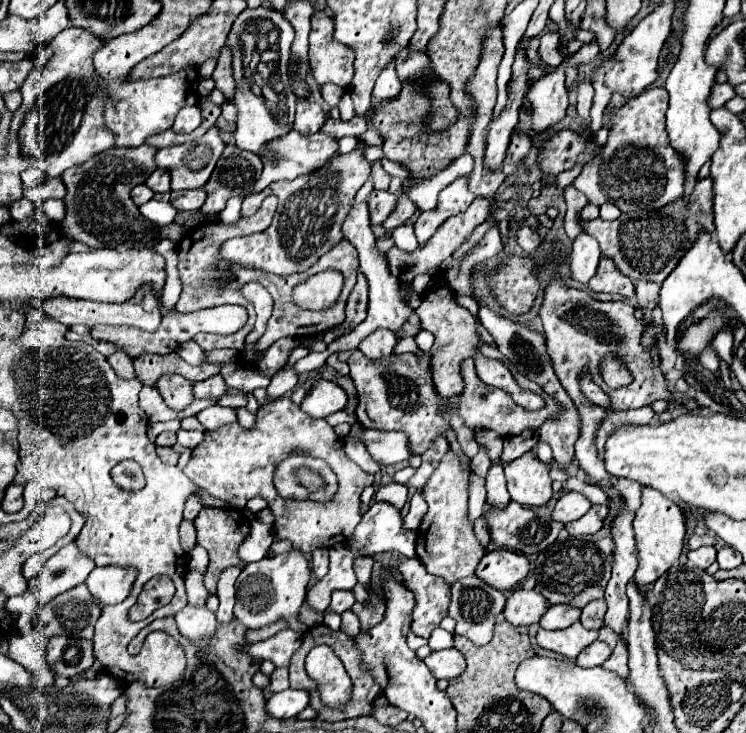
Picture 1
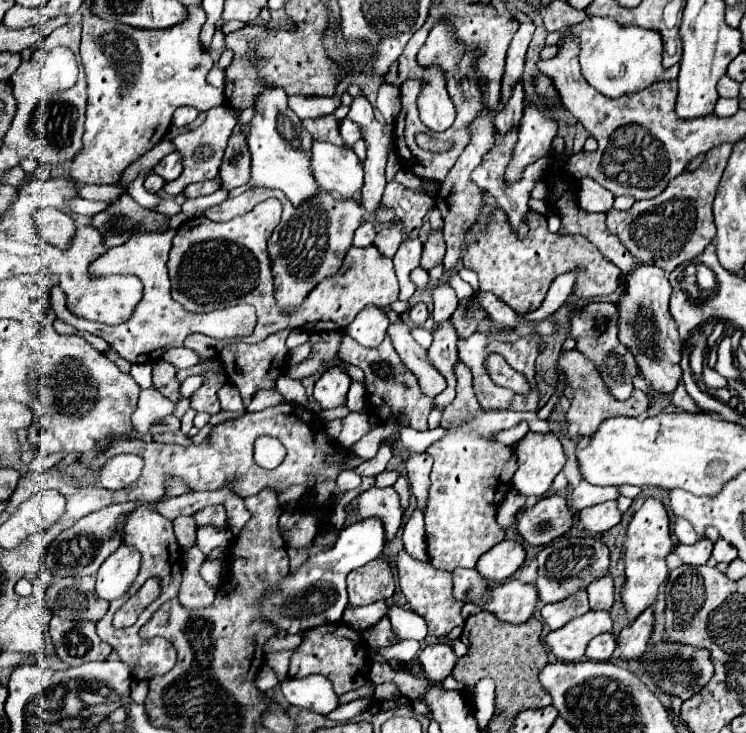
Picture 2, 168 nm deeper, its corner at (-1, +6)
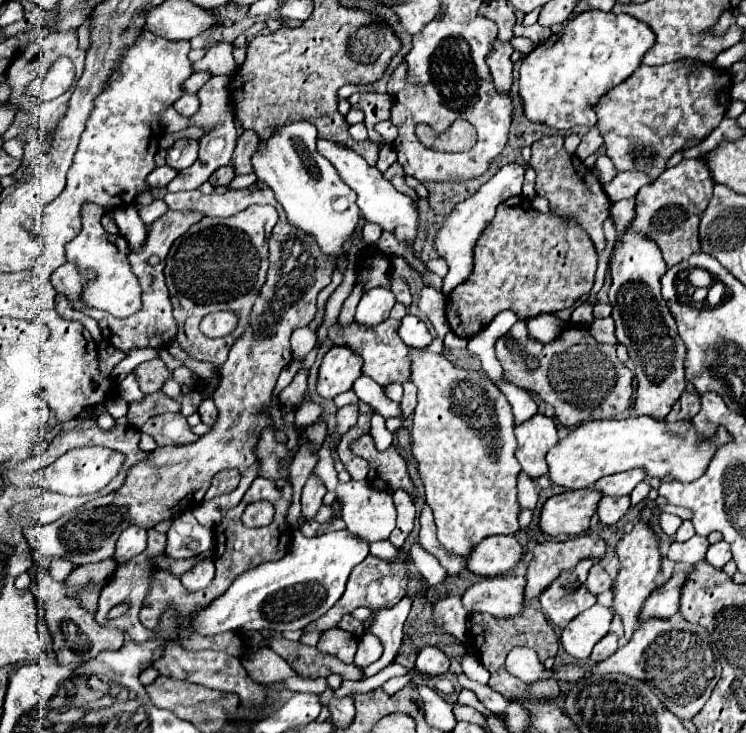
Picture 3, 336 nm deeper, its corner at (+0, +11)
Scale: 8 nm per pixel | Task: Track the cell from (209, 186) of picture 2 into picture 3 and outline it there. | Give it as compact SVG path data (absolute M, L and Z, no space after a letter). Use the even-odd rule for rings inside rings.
M222 167L222 169L216 169L216 171L210 175L210 183L212 183L214 187L228 185L232 179L234 179L234 169L232 169L232 167Z

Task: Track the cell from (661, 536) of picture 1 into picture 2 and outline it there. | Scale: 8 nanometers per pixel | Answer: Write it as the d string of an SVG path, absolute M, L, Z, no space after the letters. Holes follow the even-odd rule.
M647 498L645 504L635 512L629 528L627 528L627 544L625 544L625 590L623 590L623 606L627 610L629 620L635 620L645 608L649 608L659 592L659 586L665 582L669 570L665 566L667 554L673 550L671 534L669 534L669 516L665 506Z

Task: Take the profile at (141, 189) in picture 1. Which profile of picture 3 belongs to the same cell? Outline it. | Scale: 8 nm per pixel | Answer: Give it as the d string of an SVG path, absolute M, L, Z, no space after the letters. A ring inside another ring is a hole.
M164 165L164 167L158 167L150 173L150 177L146 177L146 183L154 189L154 187L166 187L174 177L178 175L178 171L174 171L172 167Z

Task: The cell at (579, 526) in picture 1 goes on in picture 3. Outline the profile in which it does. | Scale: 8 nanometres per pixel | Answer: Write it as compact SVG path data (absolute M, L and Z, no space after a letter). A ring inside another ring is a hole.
M602 497L600 503L598 503L598 509L596 509L596 519L602 523L602 525L614 525L620 521L620 517L628 511L630 507L630 497Z

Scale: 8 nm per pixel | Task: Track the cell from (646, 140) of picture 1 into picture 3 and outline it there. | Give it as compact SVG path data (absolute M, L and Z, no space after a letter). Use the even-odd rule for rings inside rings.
M640 65L622 85L610 89L594 105L598 115L596 127L600 129L616 173L642 171L656 179L666 171L666 163L676 151L682 151L692 139L706 139L720 125L730 103L730 89L730 73L708 65Z

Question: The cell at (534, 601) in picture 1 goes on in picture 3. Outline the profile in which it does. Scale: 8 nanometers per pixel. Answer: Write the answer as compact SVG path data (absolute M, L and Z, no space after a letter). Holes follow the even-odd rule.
M492 577L474 583L462 595L464 609L468 613L480 611L490 613L494 617L514 617L524 609L524 577Z

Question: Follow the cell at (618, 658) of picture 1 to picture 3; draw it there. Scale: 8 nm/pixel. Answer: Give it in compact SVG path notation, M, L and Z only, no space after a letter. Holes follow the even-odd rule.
M686 571L674 575L662 587L654 589L642 607L640 621L648 621L650 617L666 617L666 619L672 617L678 611L680 587L684 585L684 581L686 581Z

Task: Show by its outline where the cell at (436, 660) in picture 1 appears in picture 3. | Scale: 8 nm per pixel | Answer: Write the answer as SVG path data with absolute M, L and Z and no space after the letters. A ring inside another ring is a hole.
M426 645L426 647L420 649L418 659L416 659L416 669L420 673L426 673L426 675L444 675L448 671L448 667L450 667L450 659L438 647Z

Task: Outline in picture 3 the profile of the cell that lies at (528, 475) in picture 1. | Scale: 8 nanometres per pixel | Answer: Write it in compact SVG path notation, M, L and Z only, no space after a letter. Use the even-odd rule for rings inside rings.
M536 413L526 423L516 427L516 459L522 465L522 471L530 479L538 479L548 473L546 453L558 443L558 431L550 417Z

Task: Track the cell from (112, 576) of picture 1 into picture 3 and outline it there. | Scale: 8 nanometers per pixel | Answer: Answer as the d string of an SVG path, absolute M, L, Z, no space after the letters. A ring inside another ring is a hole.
M130 525L120 537L118 537L118 543L116 543L116 551L114 551L114 561L118 565L134 559L136 555L140 555L142 551L146 549L146 529L142 527L136 527L136 525Z

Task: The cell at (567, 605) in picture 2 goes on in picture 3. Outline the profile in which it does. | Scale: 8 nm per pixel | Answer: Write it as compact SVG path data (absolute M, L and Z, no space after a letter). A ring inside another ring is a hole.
M580 561L574 569L564 571L542 595L542 611L556 625L568 625L576 615L590 609L596 603L596 597L586 589L586 577L594 563Z

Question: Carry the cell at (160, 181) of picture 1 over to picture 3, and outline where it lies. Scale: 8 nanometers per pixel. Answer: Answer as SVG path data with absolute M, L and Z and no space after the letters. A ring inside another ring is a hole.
M178 139L170 149L166 157L166 165L170 165L176 171L182 171L190 167L198 157L198 141L192 139Z

